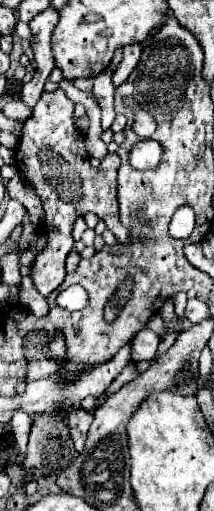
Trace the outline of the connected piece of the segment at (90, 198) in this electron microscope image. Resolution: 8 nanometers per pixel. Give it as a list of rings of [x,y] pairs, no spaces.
[[[60,88],[54,92],[42,92],[32,116],[24,122],[22,140],[16,150],[18,170],[42,200],[46,212],[42,234],[48,238],[48,246],[32,264],[34,286],[44,296],[50,296],[66,278],[64,260],[74,246],[72,226],[78,216],[94,212],[112,232],[120,228],[116,198],[116,172],[120,168],[120,158],[116,153],[108,153],[98,168],[92,168],[84,150],[84,136],[76,130],[72,112],[74,102],[68,100]]]

